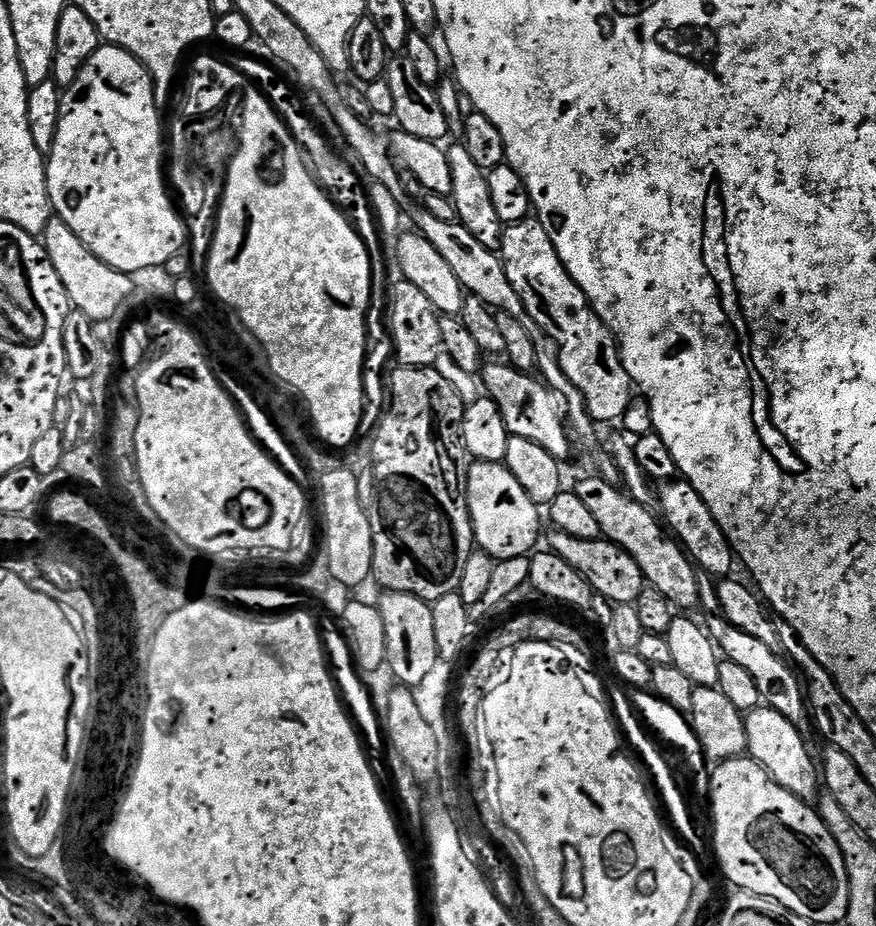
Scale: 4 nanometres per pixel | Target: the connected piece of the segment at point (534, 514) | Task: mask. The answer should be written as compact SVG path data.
M472 462L468 472L468 509L472 519L472 529L476 535L475 547L481 552L490 554L493 560L505 560L506 558L518 558L528 556L537 547L536 539L540 536L541 509L522 490L522 482L514 478L514 474L503 463L485 464Z

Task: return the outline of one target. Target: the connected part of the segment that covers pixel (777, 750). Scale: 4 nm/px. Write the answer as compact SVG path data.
M767 706L753 707L744 716L744 725L748 739L747 755L756 760L772 776L774 782L778 782L778 786L790 790L801 800L811 801L817 795L818 764L817 761L816 764L812 761L812 756L808 753L805 733L795 728L785 716L778 714L778 710Z

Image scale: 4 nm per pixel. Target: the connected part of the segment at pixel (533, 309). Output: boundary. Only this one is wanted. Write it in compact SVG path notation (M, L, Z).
M529 218L507 225L503 229L498 255L504 262L510 286L514 286L518 298L522 298L522 306L526 306L530 318L534 318L555 342L562 370L580 392L582 408L597 420L597 425L620 422L618 420L624 416L620 408L631 406L634 385L630 374L626 374L616 338L600 321L578 282L570 278L562 258L558 258L558 250L554 250L554 242L550 242L550 234L546 234L539 219Z

